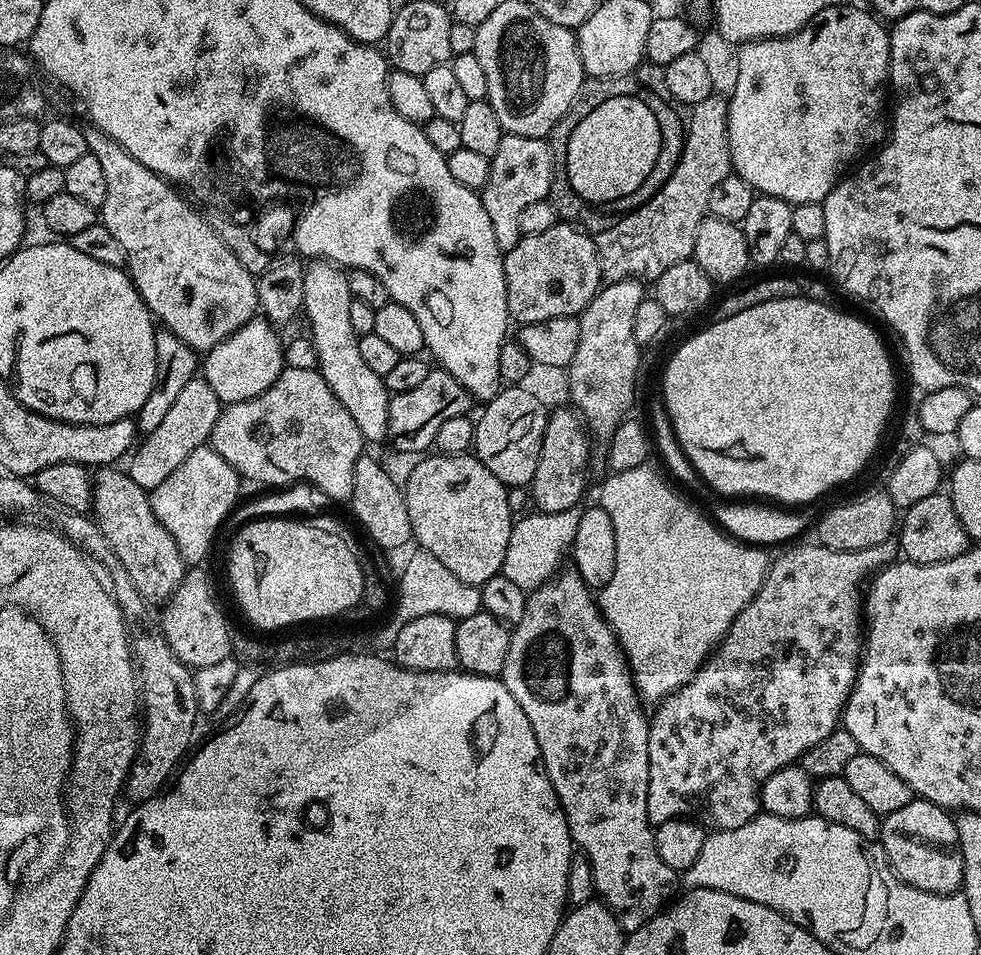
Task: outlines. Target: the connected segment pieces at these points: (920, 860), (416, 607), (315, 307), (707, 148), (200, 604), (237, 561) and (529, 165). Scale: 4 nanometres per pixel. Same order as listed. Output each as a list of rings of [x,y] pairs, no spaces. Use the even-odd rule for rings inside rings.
[[[913,798],[902,810],[894,810],[880,821],[879,847],[883,848],[884,856],[896,875],[904,883],[918,890],[926,890],[931,896],[951,896],[961,891],[964,882],[964,859],[958,842],[958,830],[953,813],[946,808],[928,800]]]
[[[418,548],[407,560],[398,582],[398,596],[394,598],[394,614],[388,624],[380,627],[372,638],[371,648],[375,653],[389,653],[394,642],[398,640],[398,632],[406,624],[427,614],[442,614],[452,619],[470,617],[481,611],[481,594],[477,585],[464,585],[458,578],[448,574],[446,566],[428,551]]]
[[[313,259],[304,270],[302,298],[302,316],[308,319],[308,328],[312,331],[308,332],[322,378],[326,378],[330,390],[334,390],[338,402],[350,410],[350,418],[358,422],[358,430],[365,441],[383,441],[388,435],[390,393],[383,376],[374,374],[374,370],[362,362],[362,354],[358,351],[358,337],[350,323],[350,302],[353,298],[348,285],[348,272],[327,260]]]
[[[719,94],[707,96],[702,98],[702,102],[691,105],[690,112],[692,117],[687,117],[686,120],[682,158],[673,170],[672,177],[643,206],[623,213],[612,223],[610,230],[595,233],[600,275],[605,281],[639,278],[644,282],[654,282],[670,266],[692,259],[694,234],[698,234],[698,226],[708,215],[710,193],[714,186],[718,186],[718,182],[722,182],[722,178],[726,178],[732,172],[732,155],[728,152],[727,99]]]
[[[192,566],[185,571],[181,584],[163,605],[164,613],[161,614],[158,625],[170,650],[193,670],[210,666],[213,662],[222,662],[231,656],[234,639],[233,633],[228,633],[228,624],[216,605],[212,584],[204,570],[203,567]]]
[[[271,518],[251,520],[235,533],[232,544],[227,545],[226,569],[228,580],[232,583],[232,592],[244,611],[244,616],[256,628],[288,628],[291,624],[304,624],[307,620],[328,620],[339,612],[348,612],[359,605],[363,598],[363,574],[359,569],[359,555],[357,550],[348,545],[348,540],[340,532],[332,528],[323,528],[320,524],[311,524],[308,518]]]
[[[505,134],[498,142],[498,150],[488,161],[490,174],[479,197],[482,206],[486,206],[490,226],[494,226],[494,238],[498,241],[501,253],[509,252],[514,246],[518,246],[522,230],[522,210],[526,210],[530,202],[548,199],[554,171],[552,148],[548,142],[544,138]]]

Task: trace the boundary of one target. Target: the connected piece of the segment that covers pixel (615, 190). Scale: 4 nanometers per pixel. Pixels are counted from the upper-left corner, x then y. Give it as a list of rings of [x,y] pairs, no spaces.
[[[612,94],[593,104],[590,114],[579,117],[568,136],[568,145],[564,148],[564,165],[562,171],[568,177],[570,186],[579,196],[593,206],[610,206],[626,194],[634,194],[638,186],[647,184],[650,170],[660,157],[660,131],[658,118],[654,118],[652,105],[636,94]]]

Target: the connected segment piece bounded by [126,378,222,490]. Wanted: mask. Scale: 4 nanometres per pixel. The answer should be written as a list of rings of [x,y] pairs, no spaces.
[[[197,378],[186,382],[186,387],[178,393],[178,399],[170,406],[164,421],[135,445],[127,461],[129,464],[126,464],[128,476],[146,490],[162,486],[162,482],[166,482],[166,478],[170,478],[170,474],[174,474],[174,470],[178,470],[178,466],[194,454],[194,450],[205,447],[211,441],[214,422],[218,422],[221,407],[222,403],[208,381]]]

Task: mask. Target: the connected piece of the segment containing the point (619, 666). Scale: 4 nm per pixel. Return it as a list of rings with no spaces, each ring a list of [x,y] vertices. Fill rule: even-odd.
[[[561,570],[551,580],[545,580],[536,591],[527,593],[526,614],[522,614],[522,618],[510,632],[510,650],[506,650],[506,666],[502,679],[506,690],[510,690],[518,706],[522,706],[522,714],[530,718],[534,738],[538,738],[538,750],[540,759],[544,762],[544,773],[550,778],[554,786],[554,794],[566,814],[573,845],[589,860],[590,868],[593,870],[595,895],[612,911],[625,933],[630,933],[664,911],[669,901],[677,895],[678,874],[670,866],[666,866],[666,862],[662,862],[658,854],[654,826],[649,822],[646,810],[646,794],[650,790],[650,750],[648,749],[650,716],[647,711],[644,713],[645,705],[640,699],[640,689],[632,680],[632,669],[628,667],[628,657],[624,655],[624,650],[616,638],[616,631],[608,623],[598,600],[596,605],[596,600],[592,596],[595,596],[593,589],[589,588],[586,582],[582,582],[582,578],[575,570],[568,570],[568,572]]]

